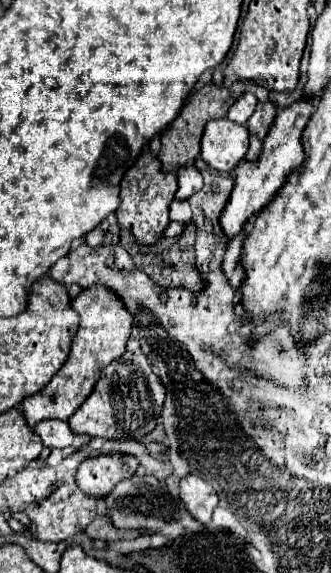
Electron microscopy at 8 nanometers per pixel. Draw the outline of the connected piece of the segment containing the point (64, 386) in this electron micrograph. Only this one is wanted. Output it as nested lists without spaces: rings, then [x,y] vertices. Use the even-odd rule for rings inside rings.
[[[90,286],[82,290],[76,298],[72,298],[72,308],[80,314],[80,326],[72,336],[68,360],[38,394],[26,398],[20,404],[30,426],[48,418],[68,420],[90,396],[94,384],[102,376],[104,366],[108,366],[108,362],[120,358],[126,352],[126,342],[132,330],[132,318],[124,302],[112,290],[106,290],[104,286]]]

